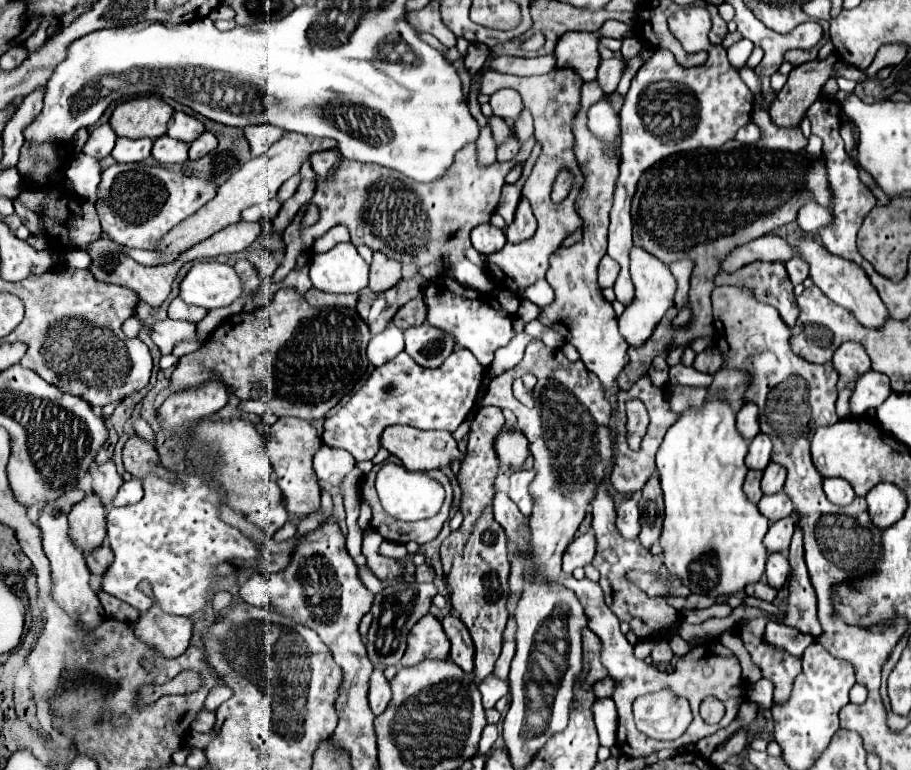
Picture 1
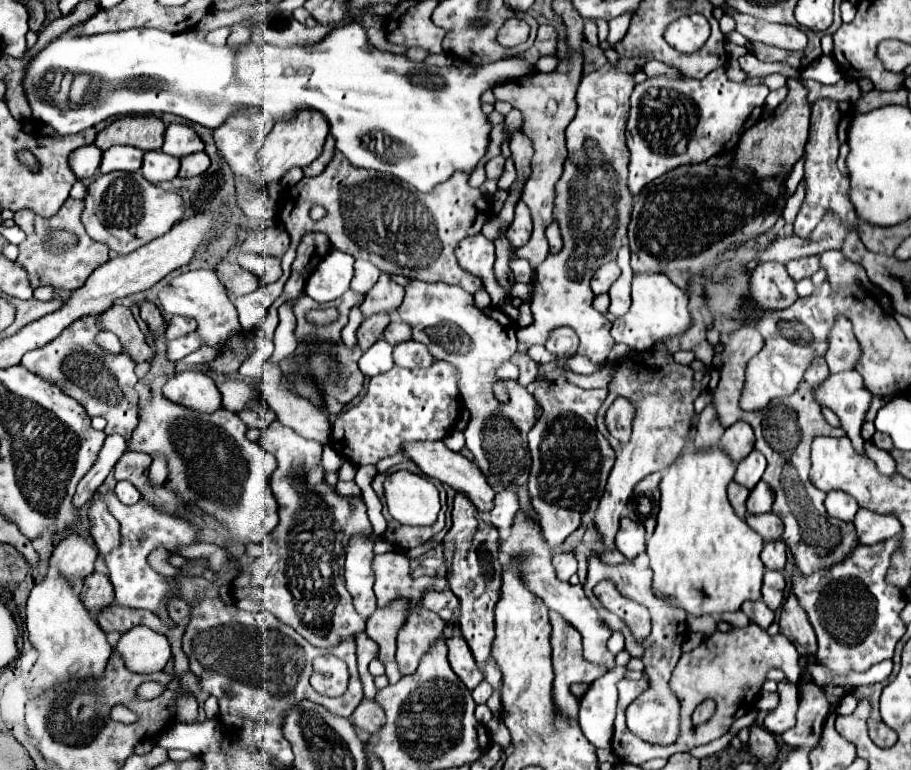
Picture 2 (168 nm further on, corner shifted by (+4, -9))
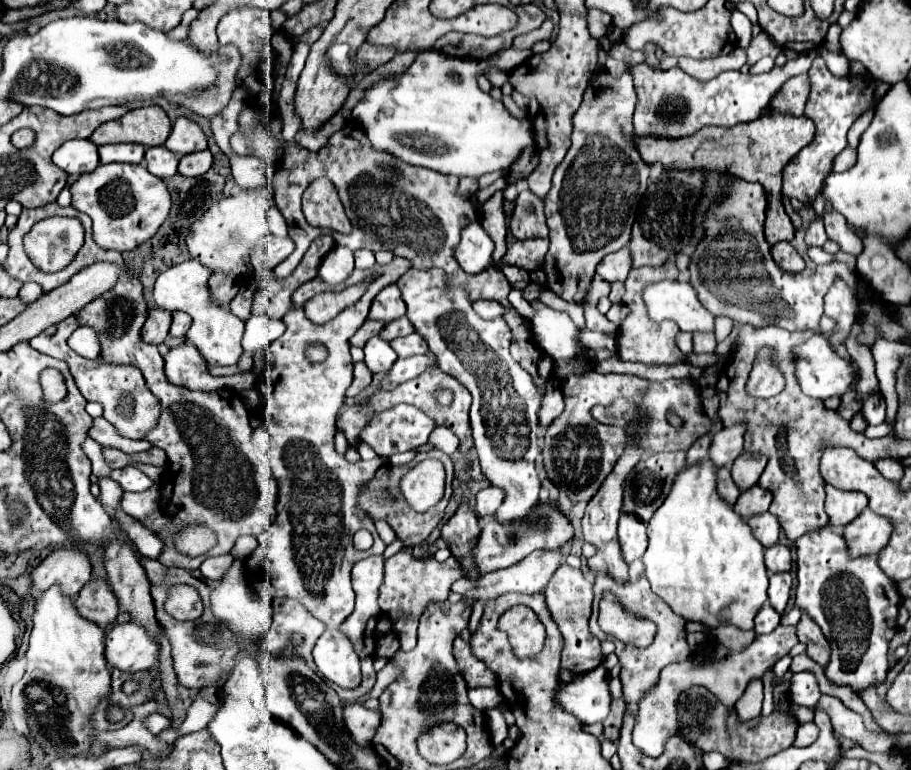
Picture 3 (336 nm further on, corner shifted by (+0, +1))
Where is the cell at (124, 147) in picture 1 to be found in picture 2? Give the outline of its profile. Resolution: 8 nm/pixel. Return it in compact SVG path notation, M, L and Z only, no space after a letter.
M111 147L103 151L101 159L101 173L111 173L111 171L137 171L143 163L143 151L135 147Z

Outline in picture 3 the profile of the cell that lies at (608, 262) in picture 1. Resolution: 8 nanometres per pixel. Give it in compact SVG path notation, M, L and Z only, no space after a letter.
M627 247L603 257L601 263L597 265L597 273L609 283L625 281L627 275L629 275L629 269L631 269L631 257L629 257Z

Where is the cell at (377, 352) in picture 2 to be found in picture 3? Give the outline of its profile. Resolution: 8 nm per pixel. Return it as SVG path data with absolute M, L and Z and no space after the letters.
M371 337L363 347L363 351L365 351L365 365L369 367L371 373L387 373L387 369L391 369L391 365L397 359L391 345L381 337Z

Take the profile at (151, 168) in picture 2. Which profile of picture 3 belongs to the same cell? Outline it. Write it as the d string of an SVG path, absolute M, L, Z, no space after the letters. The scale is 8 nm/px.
M149 147L145 151L145 161L147 161L147 169L161 179L175 175L179 165L179 159L175 157L175 153L167 151L165 147Z

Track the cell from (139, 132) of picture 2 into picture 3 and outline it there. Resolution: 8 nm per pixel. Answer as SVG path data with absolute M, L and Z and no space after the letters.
M141 107L127 111L121 119L103 123L89 137L95 145L139 143L145 147L163 145L171 133L171 121L161 107Z

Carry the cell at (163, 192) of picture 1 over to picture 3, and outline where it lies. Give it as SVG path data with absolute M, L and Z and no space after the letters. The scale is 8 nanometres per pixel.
M99 165L93 173L81 175L69 189L73 195L71 205L91 217L93 239L103 249L133 251L137 245L149 241L157 233L171 209L171 195L167 193L165 183L151 175L145 165Z

